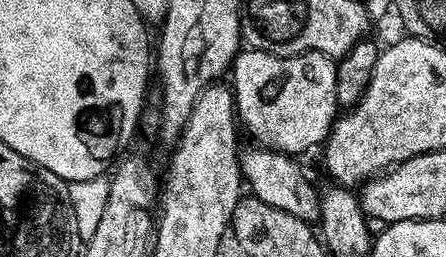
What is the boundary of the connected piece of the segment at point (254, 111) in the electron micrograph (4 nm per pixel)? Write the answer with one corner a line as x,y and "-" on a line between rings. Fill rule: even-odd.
244,49
232,60
230,86
236,105
237,120
248,130
252,139
257,139
261,148
300,157
311,147
319,148
332,133
332,124
338,118
336,102
336,63
329,55
307,51
294,57
278,57
265,51

